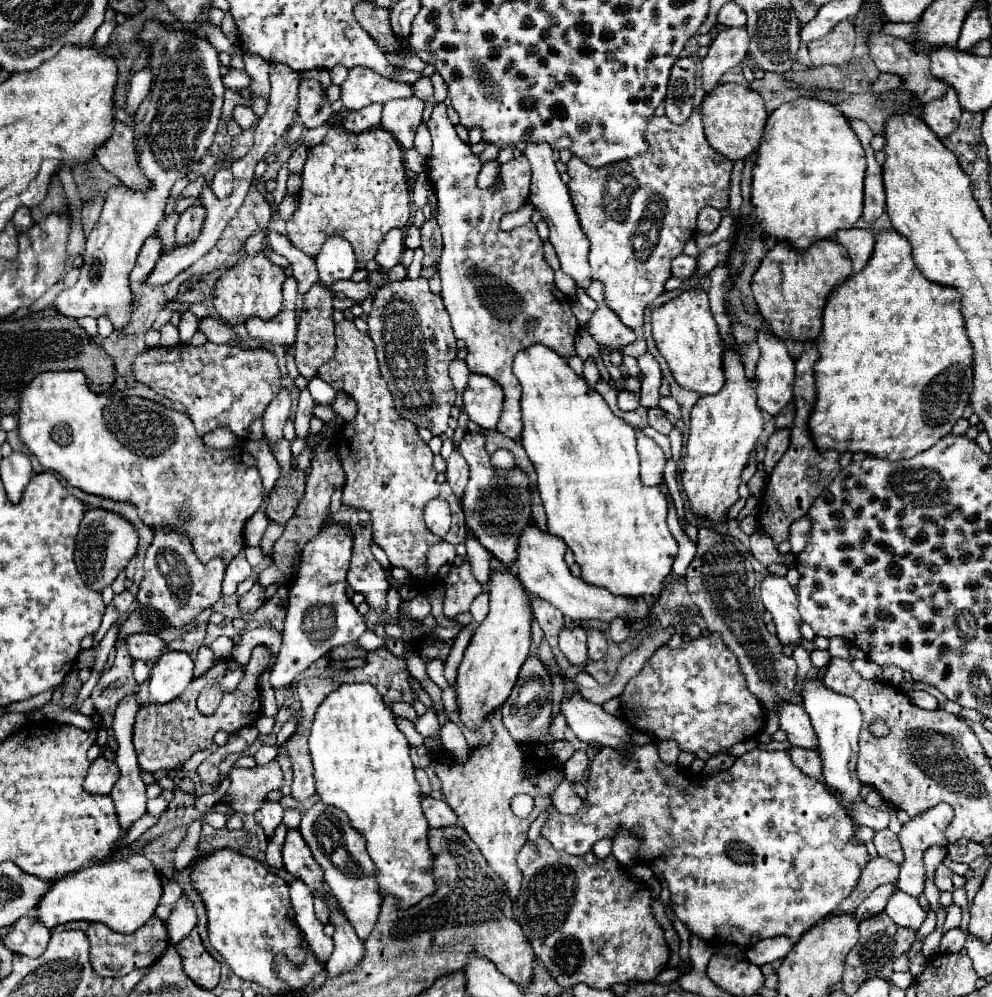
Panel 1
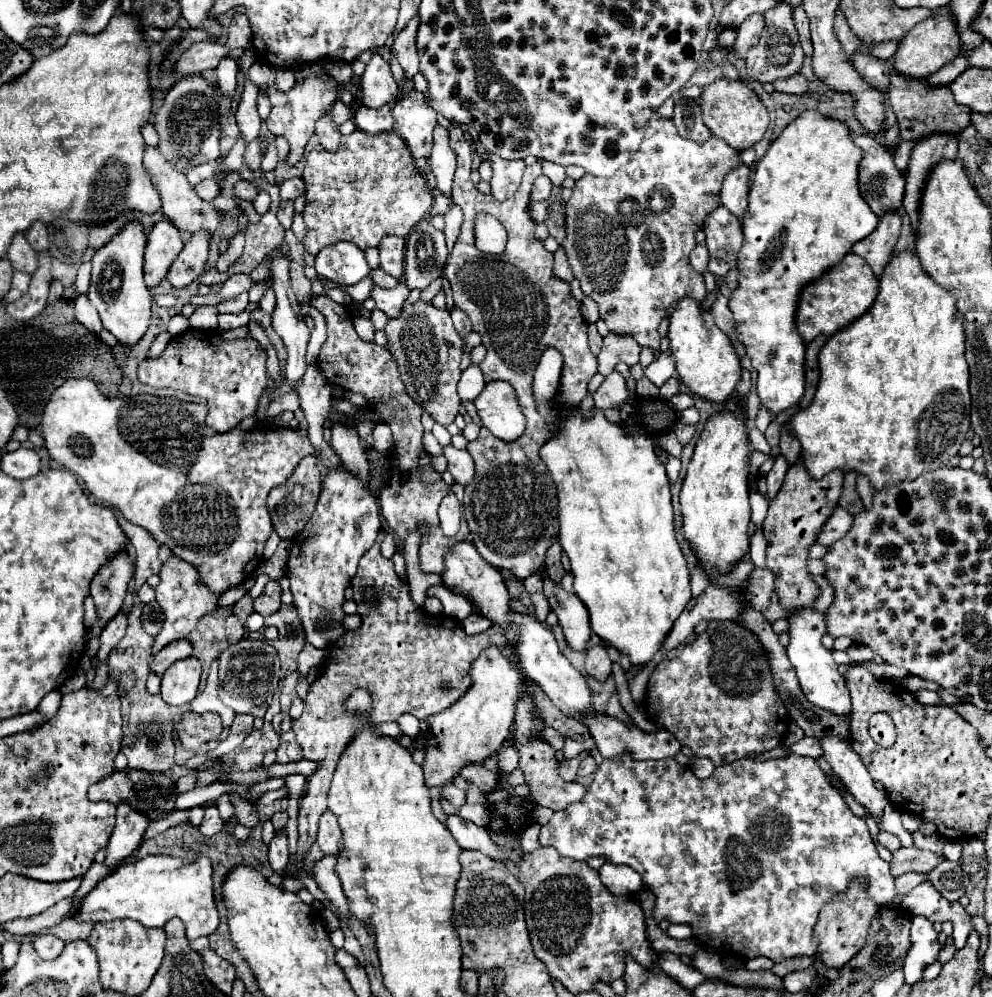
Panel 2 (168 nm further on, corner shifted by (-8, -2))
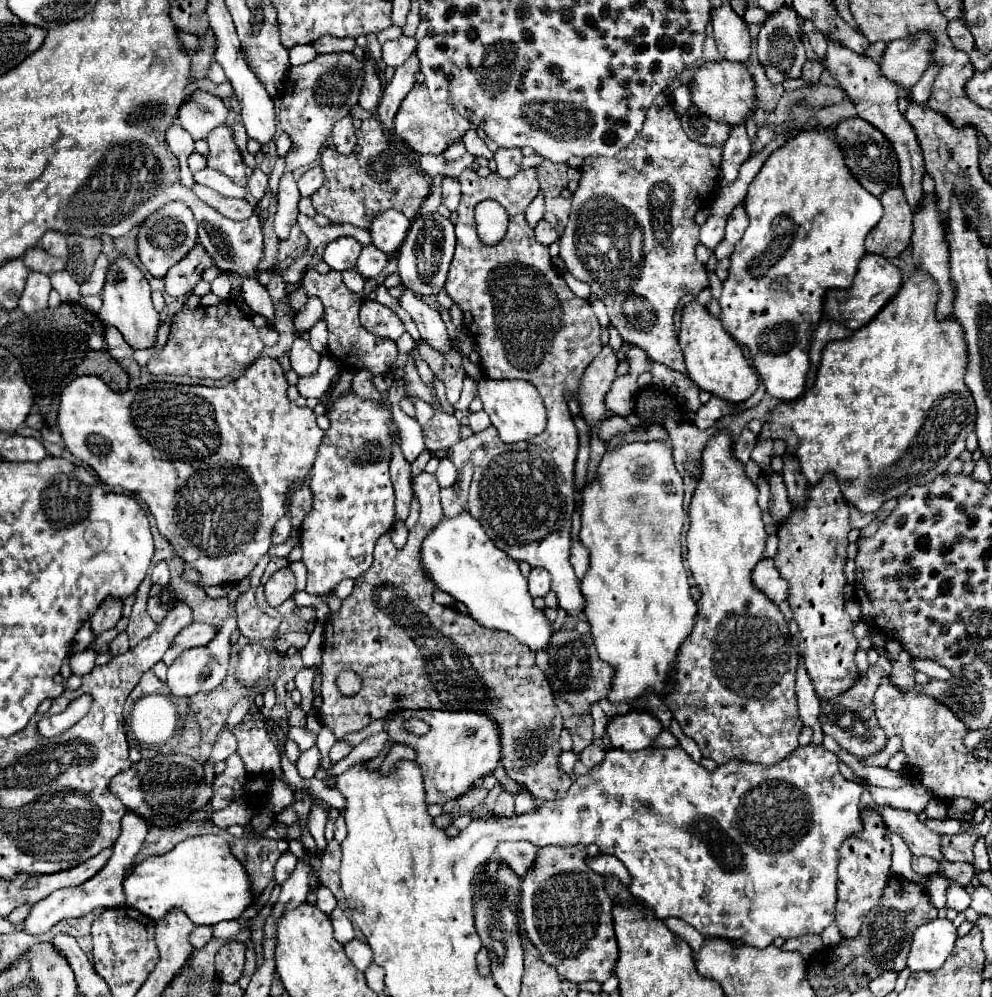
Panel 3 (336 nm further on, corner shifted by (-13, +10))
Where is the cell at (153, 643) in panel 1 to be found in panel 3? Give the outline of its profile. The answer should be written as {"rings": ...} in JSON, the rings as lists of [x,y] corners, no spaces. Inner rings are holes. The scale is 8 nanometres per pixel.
{"rings":[[[192,622],[184,630],[180,630],[180,634],[174,638],[172,646],[166,650],[166,654],[162,658],[164,664],[170,666],[174,662],[174,658],[178,654],[182,654],[184,650],[188,650],[188,648],[206,646],[214,636],[216,636],[216,630],[212,626],[206,626],[206,624],[200,624],[200,622]]]}

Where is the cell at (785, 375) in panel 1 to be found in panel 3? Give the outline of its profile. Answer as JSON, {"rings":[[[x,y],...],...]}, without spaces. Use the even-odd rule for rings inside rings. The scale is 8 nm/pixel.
{"rings":[[[832,128],[800,130],[784,146],[774,150],[760,174],[752,180],[744,208],[750,226],[730,256],[730,274],[720,296],[720,320],[732,338],[750,348],[766,392],[782,402],[790,402],[806,390],[806,374],[810,370],[808,348],[822,318],[822,298],[828,288],[850,286],[858,262],[866,252],[864,238],[880,222],[884,208],[876,196],[854,180]]]}

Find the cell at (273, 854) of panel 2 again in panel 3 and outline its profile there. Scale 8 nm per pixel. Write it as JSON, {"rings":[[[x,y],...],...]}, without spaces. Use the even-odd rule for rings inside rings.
{"rings":[[[292,852],[280,854],[280,858],[276,862],[276,882],[282,884],[290,876],[290,872],[294,870],[294,866],[296,866],[296,856]]]}

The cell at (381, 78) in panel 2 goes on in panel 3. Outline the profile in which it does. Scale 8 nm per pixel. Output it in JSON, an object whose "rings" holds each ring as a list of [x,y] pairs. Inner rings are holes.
{"rings":[[[400,36],[394,42],[384,42],[382,44],[382,62],[386,66],[398,68],[410,58],[410,54],[414,50],[416,50],[416,40],[408,38],[408,36]]]}

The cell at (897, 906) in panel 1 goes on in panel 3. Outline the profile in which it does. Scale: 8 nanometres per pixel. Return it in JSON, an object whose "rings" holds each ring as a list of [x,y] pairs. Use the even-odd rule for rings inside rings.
{"rings":[[[930,920],[922,924],[914,934],[910,942],[910,954],[908,954],[908,968],[912,972],[920,970],[938,970],[944,960],[950,956],[956,940],[956,928],[950,920]]]}

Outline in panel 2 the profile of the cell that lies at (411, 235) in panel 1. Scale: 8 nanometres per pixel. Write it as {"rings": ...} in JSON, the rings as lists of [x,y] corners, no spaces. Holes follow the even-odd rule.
{"rings":[[[421,220],[407,236],[403,282],[409,290],[425,290],[443,274],[447,262],[445,234],[429,220]]]}

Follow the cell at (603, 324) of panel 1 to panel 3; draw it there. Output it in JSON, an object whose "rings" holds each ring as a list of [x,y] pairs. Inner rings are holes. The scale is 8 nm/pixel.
{"rings":[[[604,346],[602,352],[594,358],[594,362],[586,368],[586,374],[580,382],[578,402],[582,404],[582,416],[594,426],[598,420],[614,416],[604,406],[604,396],[610,390],[610,384],[616,376],[618,356],[610,346]]]}

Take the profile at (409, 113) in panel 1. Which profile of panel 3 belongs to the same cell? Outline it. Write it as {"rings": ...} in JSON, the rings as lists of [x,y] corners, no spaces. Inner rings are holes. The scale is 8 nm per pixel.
{"rings":[[[416,84],[408,96],[402,100],[402,106],[394,118],[394,132],[418,154],[442,154],[446,146],[454,140],[460,140],[462,134],[470,128],[470,122],[462,118],[450,104],[434,104],[428,98],[424,84]]]}

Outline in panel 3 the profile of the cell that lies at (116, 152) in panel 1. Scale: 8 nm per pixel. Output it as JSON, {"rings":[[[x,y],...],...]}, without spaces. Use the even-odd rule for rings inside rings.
{"rings":[[[194,184],[190,188],[202,202],[206,202],[208,206],[212,206],[216,212],[220,212],[222,216],[230,218],[230,220],[246,220],[252,214],[252,206],[246,200],[238,200],[238,198],[226,198],[220,196],[218,192],[210,190],[210,188],[202,188],[200,184]]]}

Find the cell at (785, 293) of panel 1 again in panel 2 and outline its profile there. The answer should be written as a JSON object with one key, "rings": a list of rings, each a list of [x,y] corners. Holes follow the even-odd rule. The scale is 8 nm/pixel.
{"rings":[[[847,254],[841,264],[831,268],[823,278],[809,284],[801,292],[797,308],[797,330],[801,338],[805,342],[811,342],[819,334],[833,336],[841,328],[847,328],[853,324],[853,320],[861,318],[871,308],[877,298],[875,294],[879,294],[879,278],[857,254]]]}

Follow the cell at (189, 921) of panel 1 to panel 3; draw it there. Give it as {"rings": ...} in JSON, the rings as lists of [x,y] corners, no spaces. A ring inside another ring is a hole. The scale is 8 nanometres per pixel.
{"rings":[[[196,836],[188,838],[180,844],[176,844],[168,854],[162,856],[148,856],[144,862],[136,864],[128,878],[122,882],[126,902],[140,910],[142,914],[160,920],[162,914],[170,912],[172,908],[182,908],[194,924],[208,924],[214,926],[222,920],[234,920],[238,918],[244,908],[252,904],[252,894],[250,894],[250,882],[248,876],[242,868],[242,864],[232,856],[228,842],[222,836]]]}

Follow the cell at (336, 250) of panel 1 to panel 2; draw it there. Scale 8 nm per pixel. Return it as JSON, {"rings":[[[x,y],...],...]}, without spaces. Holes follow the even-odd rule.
{"rings":[[[337,242],[333,246],[325,246],[315,260],[315,270],[323,278],[333,280],[335,284],[351,286],[365,278],[371,268],[363,256],[363,250],[349,242]]]}

